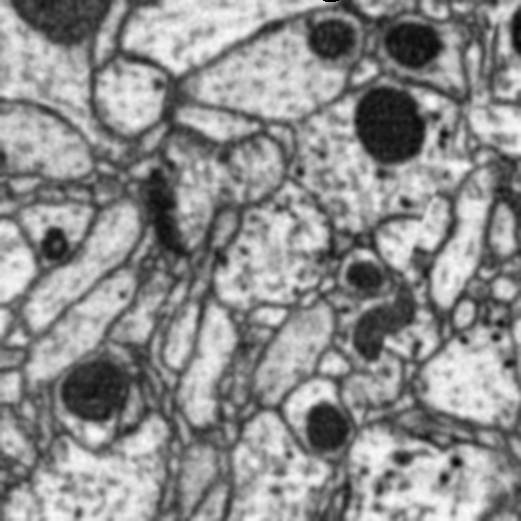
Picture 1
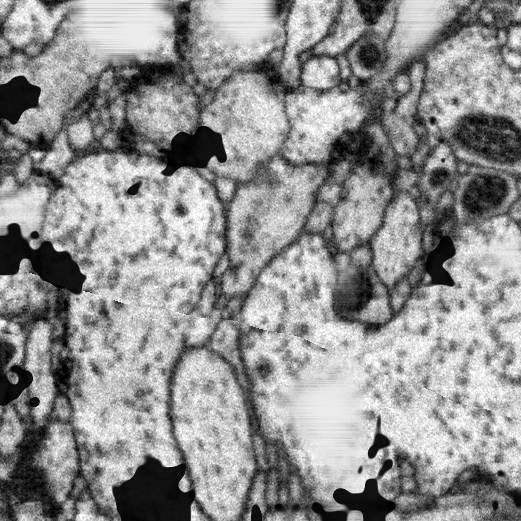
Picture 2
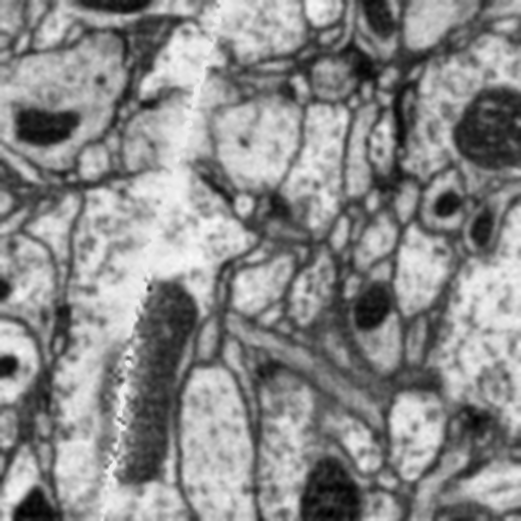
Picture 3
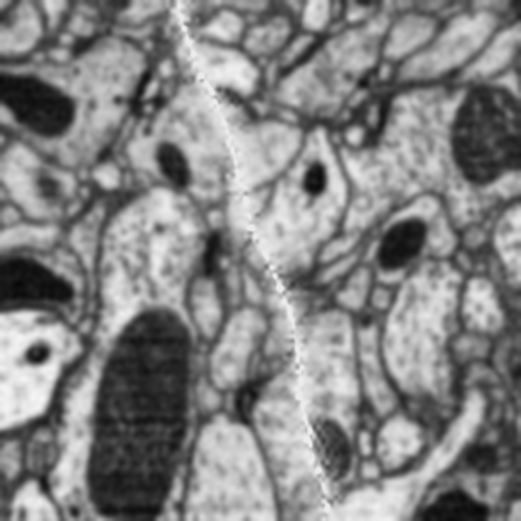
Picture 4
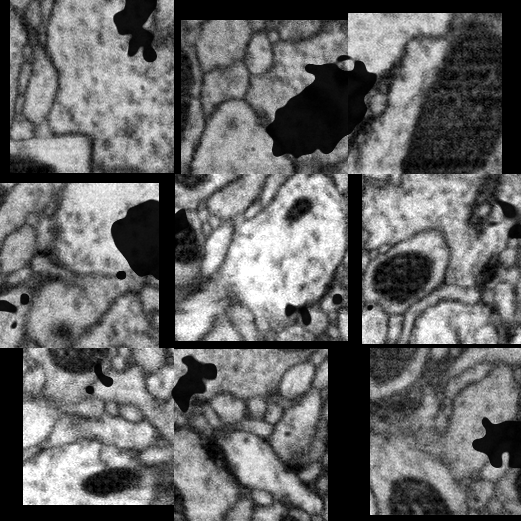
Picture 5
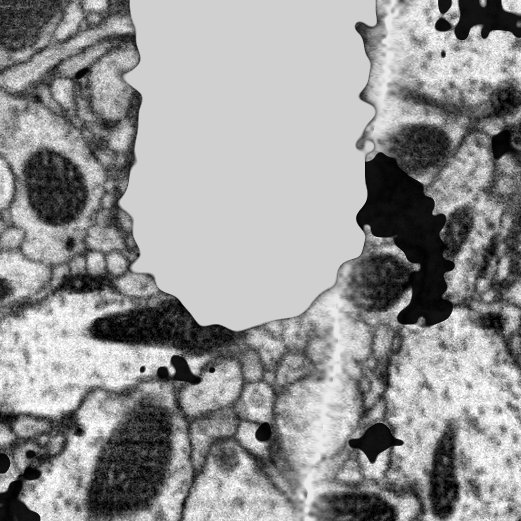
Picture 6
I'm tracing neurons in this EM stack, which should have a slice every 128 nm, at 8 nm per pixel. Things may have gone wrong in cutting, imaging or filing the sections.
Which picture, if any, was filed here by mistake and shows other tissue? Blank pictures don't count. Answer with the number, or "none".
1

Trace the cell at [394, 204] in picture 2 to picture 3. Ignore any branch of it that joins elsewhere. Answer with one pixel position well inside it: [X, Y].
[424, 261]

